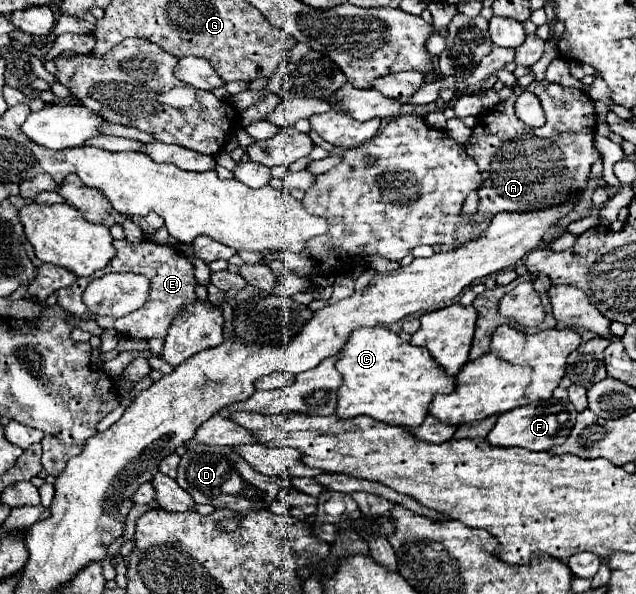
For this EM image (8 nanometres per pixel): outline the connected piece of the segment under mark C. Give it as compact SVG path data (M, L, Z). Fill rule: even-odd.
M362 327L356 329L346 345L342 347L342 357L336 363L338 371L344 375L344 385L338 391L338 409L336 415L342 419L368 415L372 419L396 425L396 427L418 427L426 415L428 407L436 393L452 393L456 389L456 379L446 375L446 371L428 355L428 349L414 347L402 341L394 331L388 327Z

